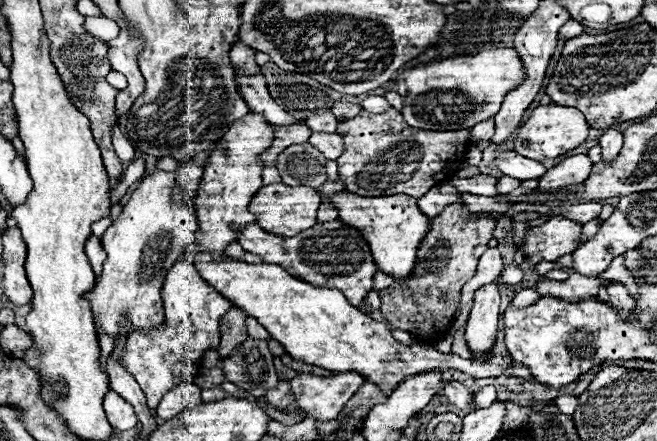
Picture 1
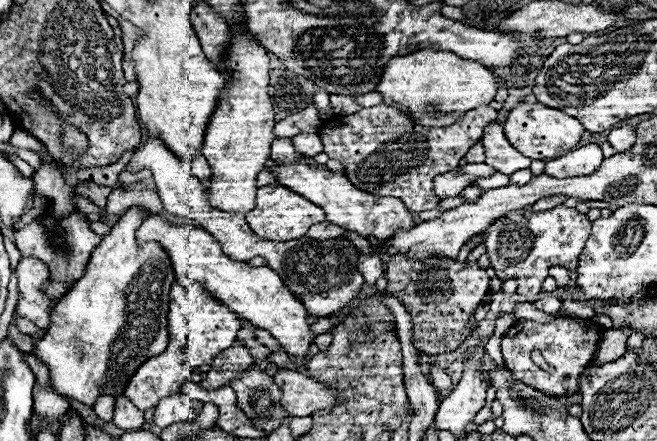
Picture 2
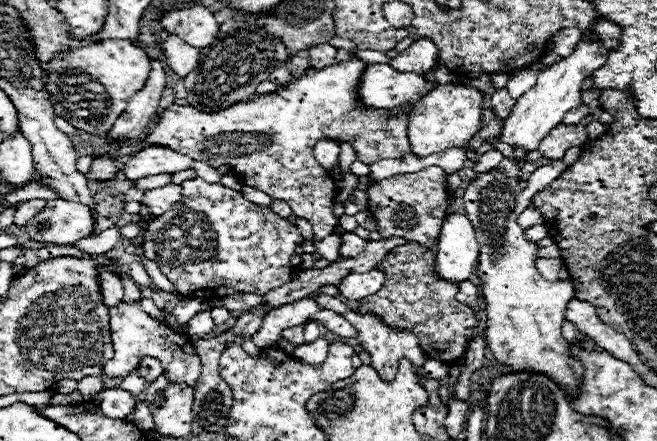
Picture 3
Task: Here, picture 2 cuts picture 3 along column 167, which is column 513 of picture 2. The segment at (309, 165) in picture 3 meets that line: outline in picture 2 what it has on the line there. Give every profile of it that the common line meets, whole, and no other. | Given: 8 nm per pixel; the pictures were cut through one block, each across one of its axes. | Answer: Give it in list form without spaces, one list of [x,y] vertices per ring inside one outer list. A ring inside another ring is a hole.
[[[522,102],[510,112],[510,116],[504,124],[504,134],[506,134],[508,142],[514,148],[518,148],[518,152],[522,152],[524,156],[528,156],[532,160],[544,160],[544,158],[556,158],[556,156],[572,150],[580,142],[580,138],[584,134],[584,126],[574,116],[568,116],[562,110],[548,108],[538,102],[536,104]]]

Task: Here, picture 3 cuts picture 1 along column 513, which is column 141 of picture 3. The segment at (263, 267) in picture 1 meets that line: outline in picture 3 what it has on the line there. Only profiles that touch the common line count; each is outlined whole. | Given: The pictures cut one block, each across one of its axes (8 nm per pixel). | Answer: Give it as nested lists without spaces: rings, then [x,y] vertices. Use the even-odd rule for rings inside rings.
[[[142,358],[140,366],[136,368],[136,374],[142,376],[146,382],[154,382],[162,372],[164,372],[164,368],[160,366],[160,360],[156,360],[156,358]]]

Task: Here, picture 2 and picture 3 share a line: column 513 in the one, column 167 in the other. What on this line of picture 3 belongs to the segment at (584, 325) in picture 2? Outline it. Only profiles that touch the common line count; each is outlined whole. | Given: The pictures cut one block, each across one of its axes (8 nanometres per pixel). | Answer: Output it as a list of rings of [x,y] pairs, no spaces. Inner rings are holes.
[[[122,302],[112,312],[112,344],[114,344],[114,356],[104,364],[102,374],[108,378],[124,378],[132,370],[138,368],[140,360],[144,356],[154,356],[162,362],[164,374],[172,380],[180,380],[186,384],[196,384],[200,376],[200,360],[188,336],[174,332],[166,324],[150,318],[138,304],[126,304]]]

